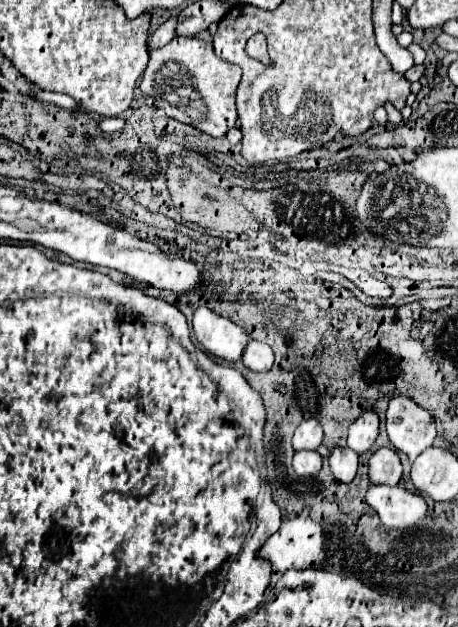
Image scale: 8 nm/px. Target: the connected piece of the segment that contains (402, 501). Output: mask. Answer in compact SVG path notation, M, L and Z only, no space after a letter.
M370 485L366 501L378 513L384 525L396 527L400 531L418 527L428 517L426 499L420 493L412 493L398 485Z

